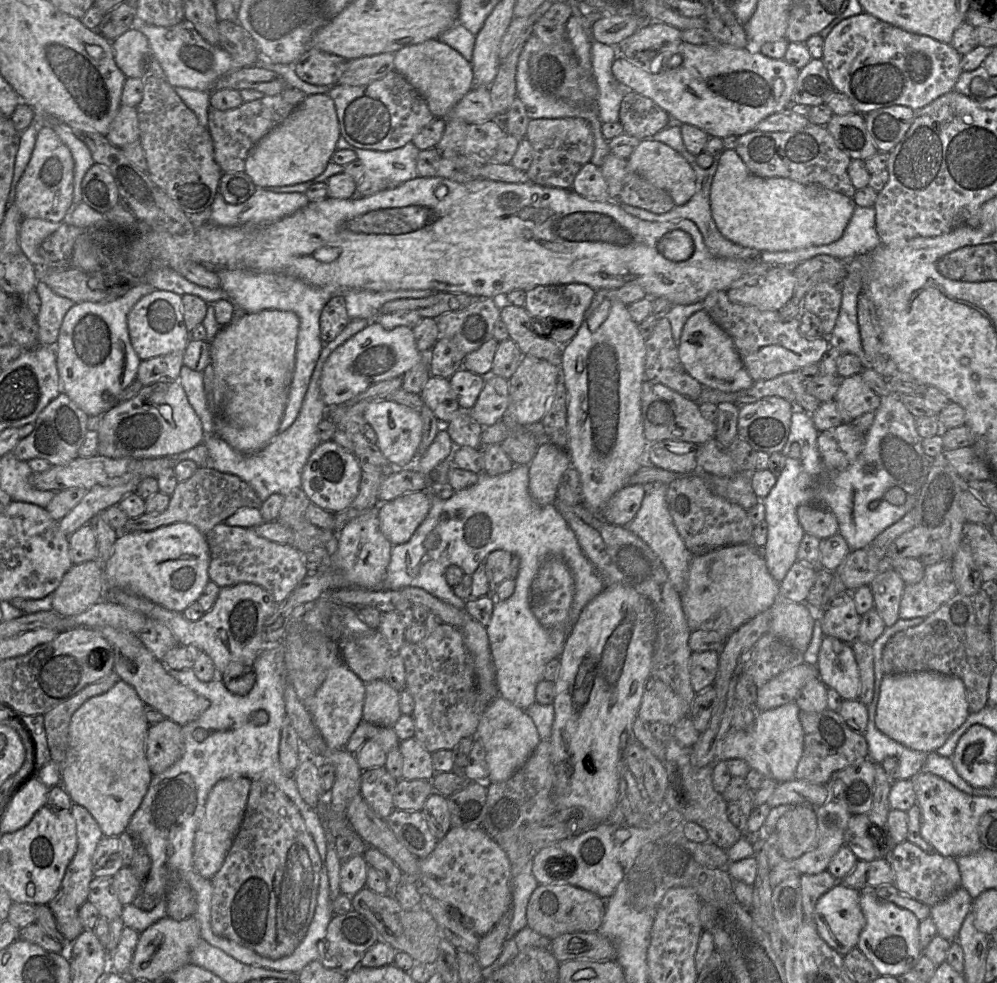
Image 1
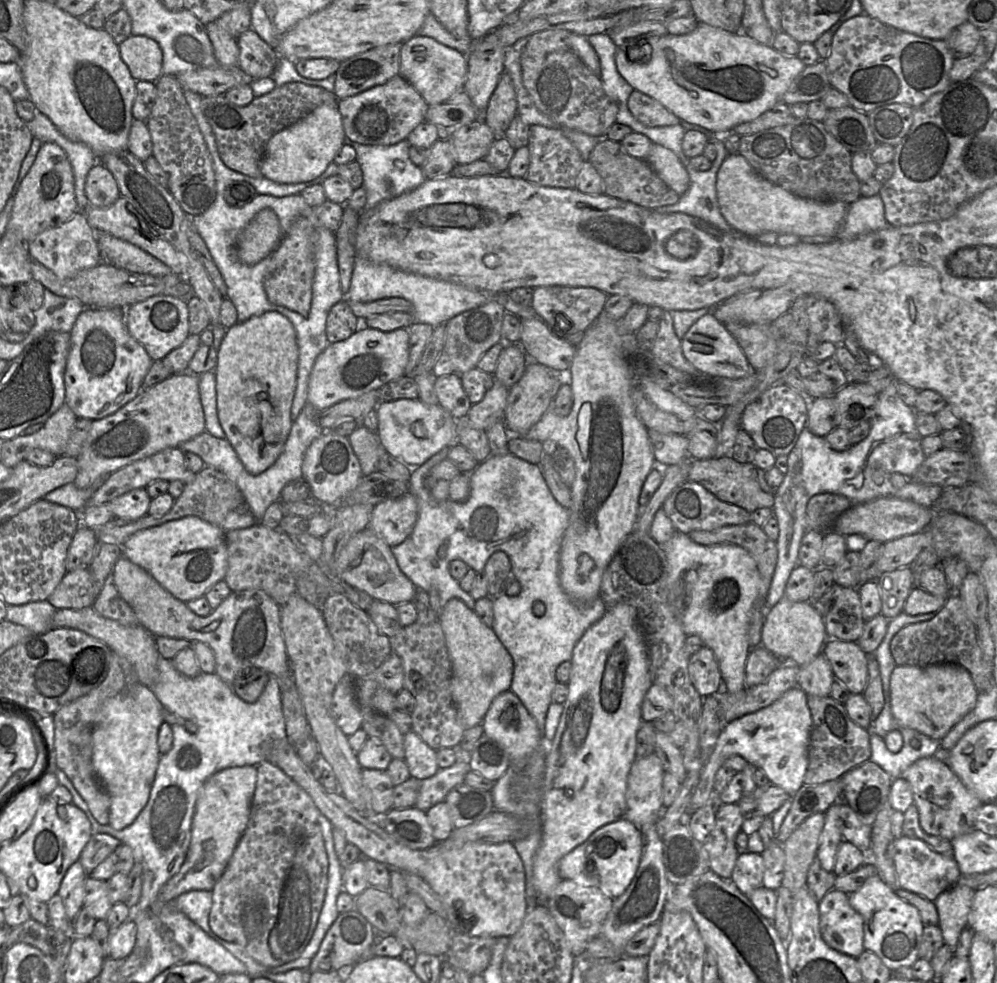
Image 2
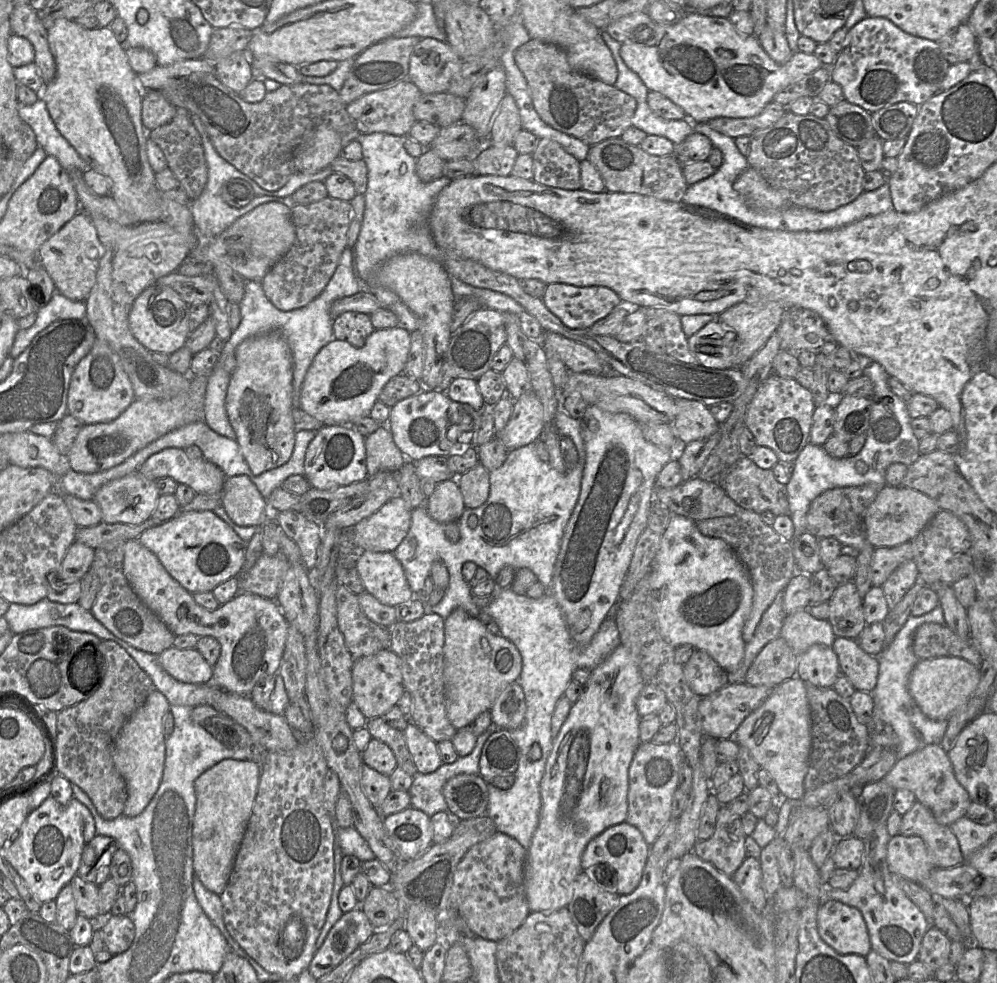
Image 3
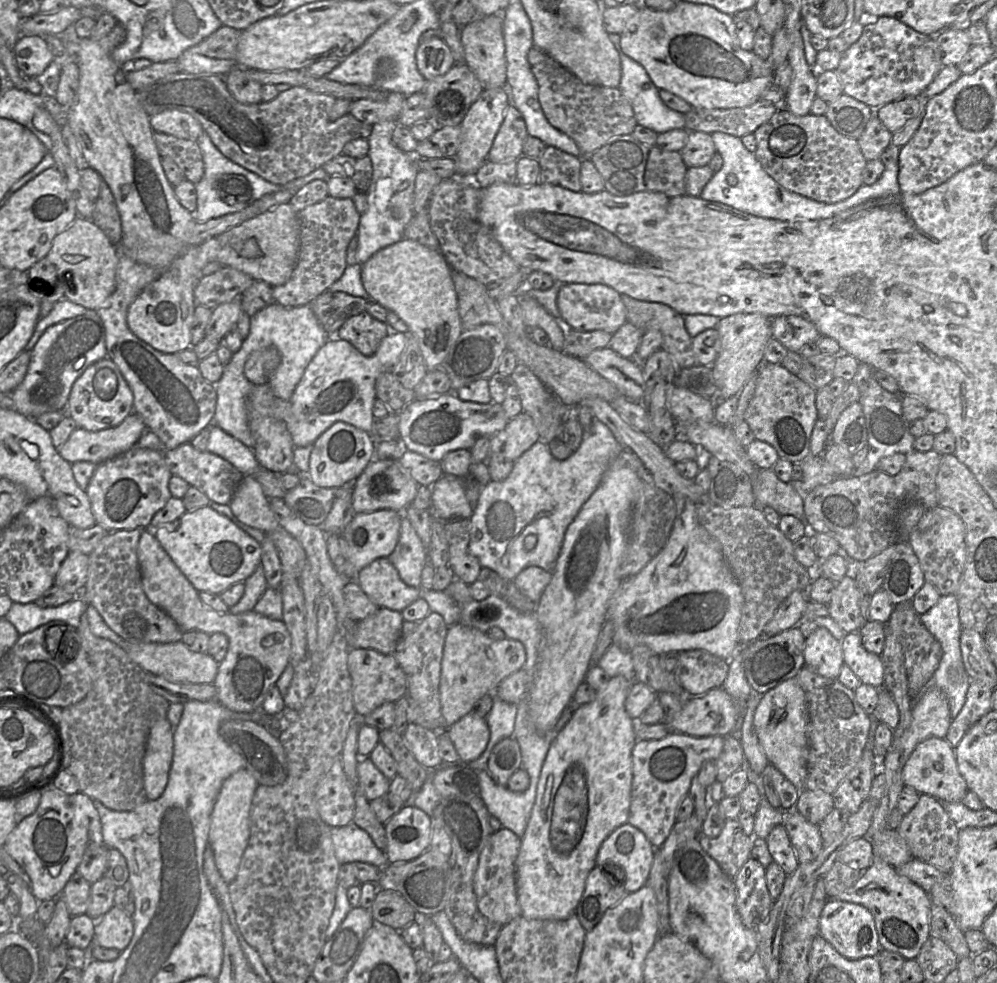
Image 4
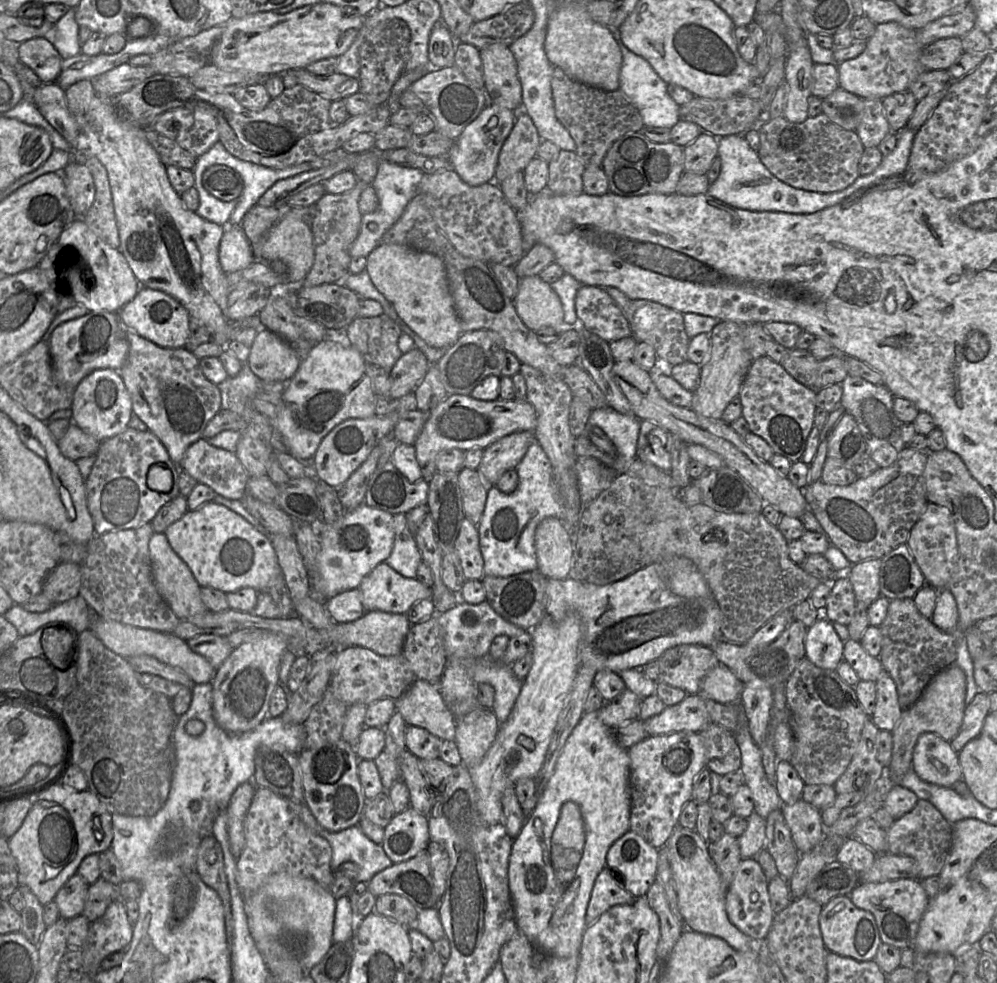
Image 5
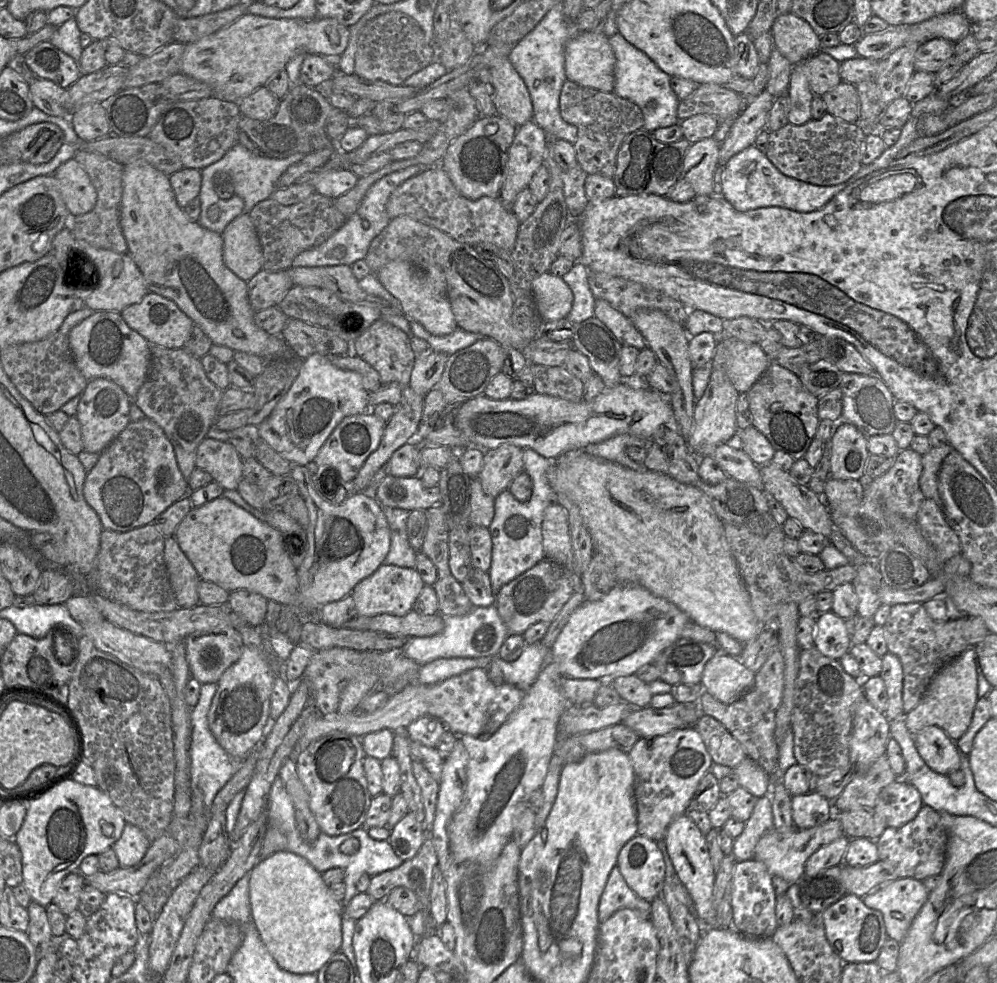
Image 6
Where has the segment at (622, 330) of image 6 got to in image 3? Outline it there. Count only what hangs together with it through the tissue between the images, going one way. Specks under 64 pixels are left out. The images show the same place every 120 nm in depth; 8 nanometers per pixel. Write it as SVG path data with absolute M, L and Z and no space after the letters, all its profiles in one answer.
M552 283L547 285L542 301L547 309L570 329L588 329L594 323L610 314L622 303L620 297L608 287L577 287L565 283Z

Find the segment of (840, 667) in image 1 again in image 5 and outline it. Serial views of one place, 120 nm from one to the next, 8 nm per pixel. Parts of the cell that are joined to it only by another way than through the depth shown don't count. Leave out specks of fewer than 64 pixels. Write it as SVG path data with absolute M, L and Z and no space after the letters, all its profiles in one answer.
M851 638L844 644L843 658L852 666L860 680L876 682L884 671L880 659L868 654L860 641Z

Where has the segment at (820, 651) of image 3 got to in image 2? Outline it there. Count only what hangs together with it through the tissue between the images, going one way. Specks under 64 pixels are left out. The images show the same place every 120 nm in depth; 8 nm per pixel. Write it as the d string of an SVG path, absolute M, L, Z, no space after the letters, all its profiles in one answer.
M821 653L808 664L799 667L796 685L806 695L826 697L830 695L834 679L831 665L823 653Z

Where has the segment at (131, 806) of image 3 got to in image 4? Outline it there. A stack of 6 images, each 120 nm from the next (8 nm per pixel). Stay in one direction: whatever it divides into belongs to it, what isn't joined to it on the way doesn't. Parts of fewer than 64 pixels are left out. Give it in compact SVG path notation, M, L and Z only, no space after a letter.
M166 718L157 720L151 727L143 757L143 783L147 800L156 800L164 792L173 758L173 727Z

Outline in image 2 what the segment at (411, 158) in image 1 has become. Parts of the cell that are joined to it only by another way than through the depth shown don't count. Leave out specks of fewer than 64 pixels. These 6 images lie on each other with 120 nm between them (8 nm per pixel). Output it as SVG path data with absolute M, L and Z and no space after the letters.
M345 139L344 144L356 151L356 161L363 173L363 186L366 190L367 202L365 210L370 210L383 201L394 199L419 187L427 178L422 168L409 158L410 143L403 140L394 145L363 145Z

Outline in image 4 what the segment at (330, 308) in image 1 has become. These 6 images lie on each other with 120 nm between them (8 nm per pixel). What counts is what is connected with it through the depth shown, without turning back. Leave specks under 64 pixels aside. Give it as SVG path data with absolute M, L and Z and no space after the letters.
M362 312L347 319L335 337L348 341L363 355L371 356L390 332L386 322L376 320L368 312Z

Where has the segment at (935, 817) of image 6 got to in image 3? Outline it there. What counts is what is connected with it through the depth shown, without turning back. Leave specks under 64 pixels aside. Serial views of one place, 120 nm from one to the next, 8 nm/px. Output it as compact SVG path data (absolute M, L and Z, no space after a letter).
M918 800L901 815L899 833L919 836L935 867L947 868L964 862L959 842L950 827L939 824L931 811Z

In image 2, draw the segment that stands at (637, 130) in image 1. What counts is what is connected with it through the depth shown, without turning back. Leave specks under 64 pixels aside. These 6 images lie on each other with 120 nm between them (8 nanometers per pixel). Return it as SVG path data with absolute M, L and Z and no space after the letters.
M638 90L630 94L628 108L638 121L648 127L671 126L682 121L659 101Z

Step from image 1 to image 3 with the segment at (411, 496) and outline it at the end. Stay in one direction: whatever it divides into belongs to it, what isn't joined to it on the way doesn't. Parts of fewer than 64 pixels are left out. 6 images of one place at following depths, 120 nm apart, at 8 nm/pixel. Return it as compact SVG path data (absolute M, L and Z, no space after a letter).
M400 496L389 500L353 528L358 551L393 552L411 526L412 509Z

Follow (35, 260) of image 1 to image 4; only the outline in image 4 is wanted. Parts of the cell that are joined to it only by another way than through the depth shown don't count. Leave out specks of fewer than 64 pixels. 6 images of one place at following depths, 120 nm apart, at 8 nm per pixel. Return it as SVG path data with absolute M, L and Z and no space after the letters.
M78 216L66 230L54 238L46 257L56 267L58 273L70 276L70 288L64 295L70 302L79 304L87 310L97 310L115 290L117 250L90 219Z

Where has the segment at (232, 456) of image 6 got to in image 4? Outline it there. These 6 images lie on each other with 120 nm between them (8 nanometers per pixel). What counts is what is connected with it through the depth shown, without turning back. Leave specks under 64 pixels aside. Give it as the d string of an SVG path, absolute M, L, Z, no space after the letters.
M185 443L172 450L164 451L164 459L172 475L182 478L190 486L203 492L211 502L218 504L229 504L236 487L244 477L227 460L208 451L199 451L191 443Z

